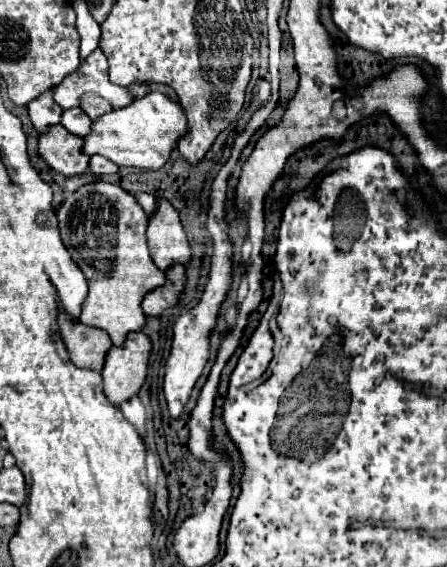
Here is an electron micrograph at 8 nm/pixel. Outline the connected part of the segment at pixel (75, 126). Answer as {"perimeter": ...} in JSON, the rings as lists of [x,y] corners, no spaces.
{"perimeter":[[[74,107],[74,109],[68,109],[62,113],[62,119],[60,123],[74,135],[78,137],[84,137],[88,133],[88,127],[90,127],[90,119],[88,115],[80,109],[80,107]]]}

